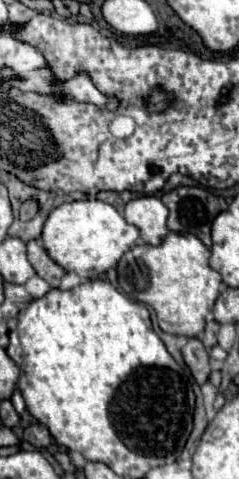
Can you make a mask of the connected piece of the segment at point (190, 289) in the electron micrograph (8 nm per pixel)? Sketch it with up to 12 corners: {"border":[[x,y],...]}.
{"border":[[167,232],[117,264],[163,332],[203,332],[221,276],[197,236]]}

